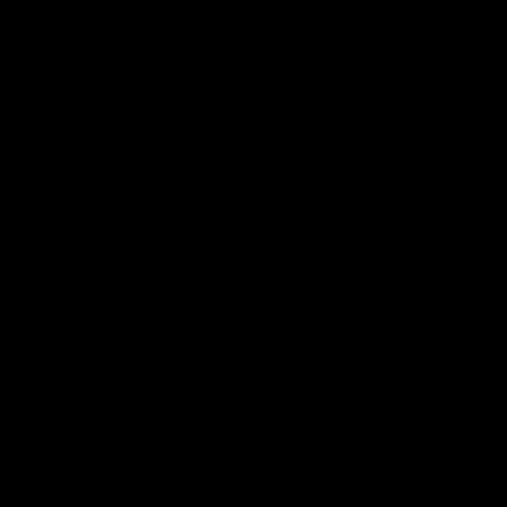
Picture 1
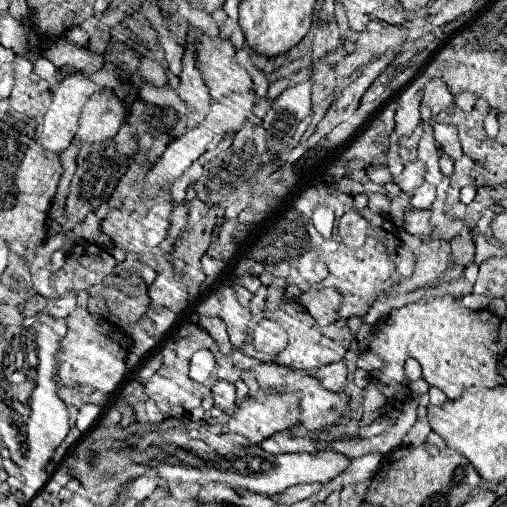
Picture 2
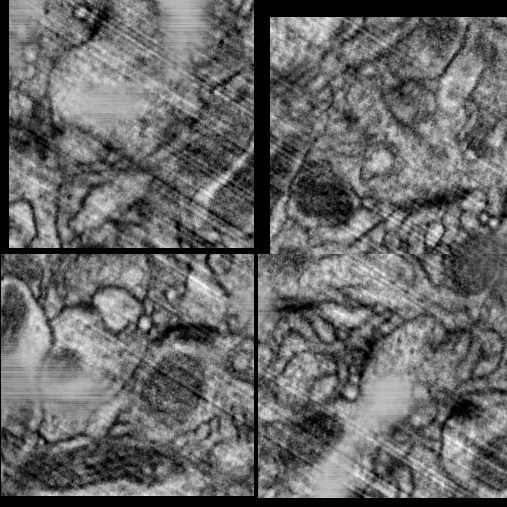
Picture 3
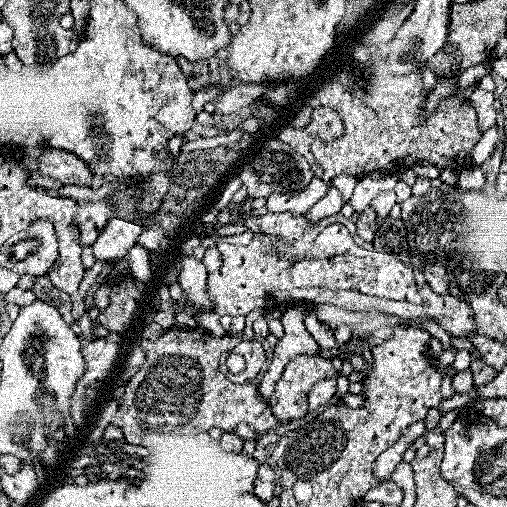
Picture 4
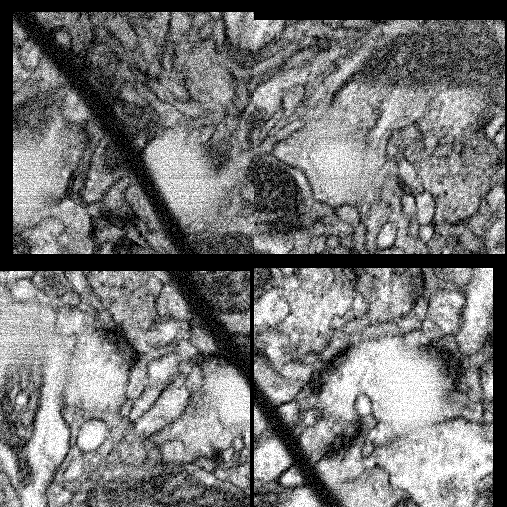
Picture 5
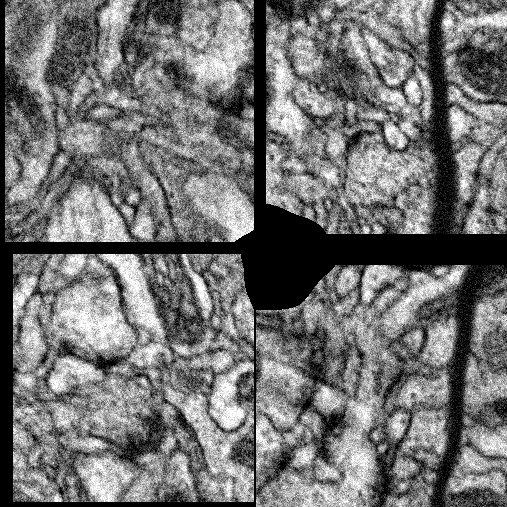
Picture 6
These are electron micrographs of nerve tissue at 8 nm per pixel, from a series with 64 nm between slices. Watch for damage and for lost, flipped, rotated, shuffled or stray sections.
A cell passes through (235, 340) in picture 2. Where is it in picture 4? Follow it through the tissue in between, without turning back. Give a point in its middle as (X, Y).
(194, 278)

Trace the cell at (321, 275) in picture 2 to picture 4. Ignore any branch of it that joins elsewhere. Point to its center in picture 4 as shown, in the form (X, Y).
(369, 268)

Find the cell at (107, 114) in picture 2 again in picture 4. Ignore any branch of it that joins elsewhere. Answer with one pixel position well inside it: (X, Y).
(73, 171)

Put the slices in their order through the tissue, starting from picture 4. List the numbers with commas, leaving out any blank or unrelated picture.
4, 3, 6, 5, 2

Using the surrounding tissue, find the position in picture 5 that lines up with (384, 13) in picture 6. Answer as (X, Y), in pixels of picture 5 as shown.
(362, 311)

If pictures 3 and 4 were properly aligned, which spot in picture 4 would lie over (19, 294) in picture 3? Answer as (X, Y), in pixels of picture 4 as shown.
(48, 320)

